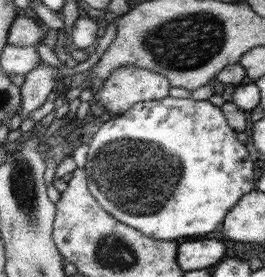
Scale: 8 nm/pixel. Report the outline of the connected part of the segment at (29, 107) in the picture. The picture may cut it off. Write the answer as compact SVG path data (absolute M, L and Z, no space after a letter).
M43 62L36 65L25 76L25 81L20 86L22 107L20 115L22 119L29 118L30 114L40 109L47 101L48 94L54 90L55 67Z

